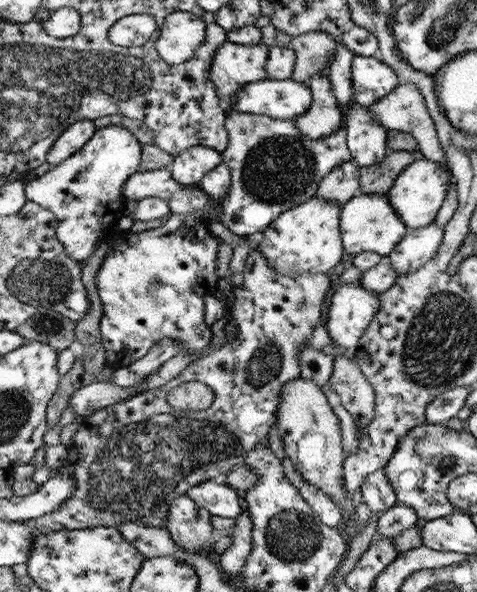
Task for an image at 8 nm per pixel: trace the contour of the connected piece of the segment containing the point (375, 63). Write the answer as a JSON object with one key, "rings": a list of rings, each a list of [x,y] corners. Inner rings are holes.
{"rings":[[[355,56],[351,77],[354,82],[356,104],[370,106],[398,87],[399,76],[391,65],[374,57]]]}

